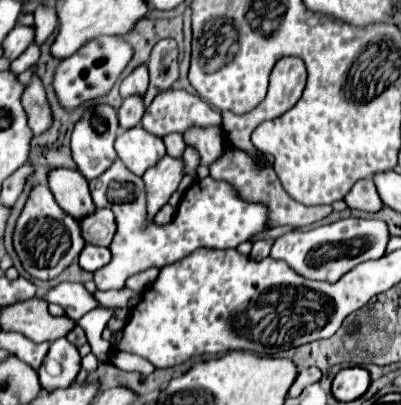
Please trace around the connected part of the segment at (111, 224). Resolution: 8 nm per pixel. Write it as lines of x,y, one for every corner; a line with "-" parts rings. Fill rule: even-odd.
108,208
96,210
94,216
86,216
80,226
86,242
96,246
108,246
116,234
116,218

